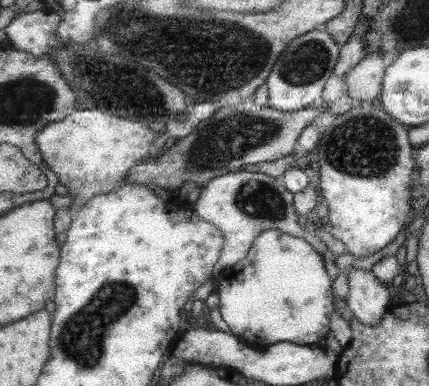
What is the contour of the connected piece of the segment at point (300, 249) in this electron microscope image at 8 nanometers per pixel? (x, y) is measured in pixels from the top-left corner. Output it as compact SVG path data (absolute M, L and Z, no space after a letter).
M278 230L263 232L254 240L246 257L235 265L225 268L217 277L215 284L213 291L218 295L218 310L221 319L227 324L228 332L251 349L261 350L263 347L267 347L267 345L285 341L299 345L318 345L321 339L324 339L328 334L327 331L329 331L329 327L327 327L327 325L329 325L329 315L331 315L331 311L333 311L333 299L331 299L332 291L329 291L329 285L332 285L331 279L329 279L329 275L327 275L327 271L325 271L321 254L315 253L315 251L311 249L311 245L305 243L302 238L295 238L294 236L286 235L286 233Z

